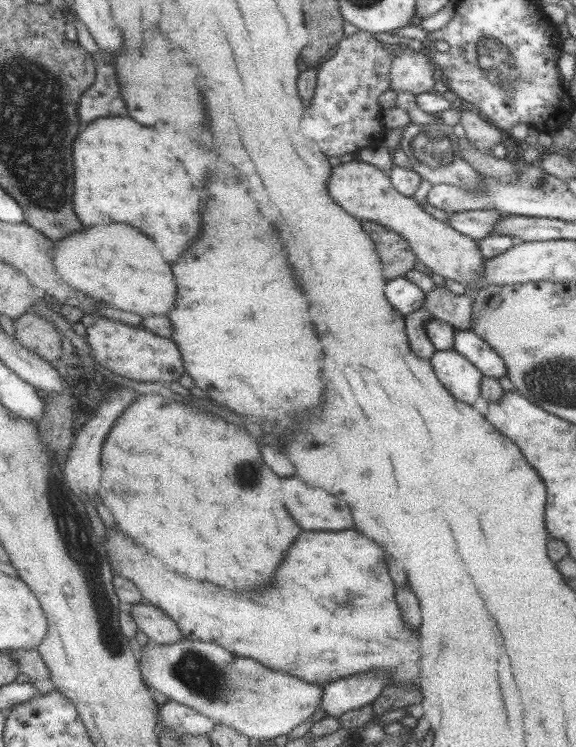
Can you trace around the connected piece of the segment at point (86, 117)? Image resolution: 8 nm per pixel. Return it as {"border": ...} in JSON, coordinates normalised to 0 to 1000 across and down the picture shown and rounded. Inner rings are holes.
{"border":[[[165,75],[167,104],[142,122],[134,138],[135,161],[144,169],[172,157],[220,157],[215,134],[208,130],[200,92]]]}

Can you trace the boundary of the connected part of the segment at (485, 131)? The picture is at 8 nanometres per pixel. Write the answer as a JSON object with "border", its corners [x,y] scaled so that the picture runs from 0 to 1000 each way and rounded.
{"border":[[[811,142],[800,146],[795,166],[806,173],[809,187],[828,201],[852,201],[856,195],[868,193],[878,181],[859,167],[837,161],[823,146]]]}

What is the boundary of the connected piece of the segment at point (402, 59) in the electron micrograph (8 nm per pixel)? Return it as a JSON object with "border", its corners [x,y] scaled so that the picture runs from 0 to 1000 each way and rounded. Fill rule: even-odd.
{"border":[[[694,60],[689,68],[677,70],[675,118],[686,126],[710,122],[714,126],[752,122],[755,86],[743,71],[722,70]]]}

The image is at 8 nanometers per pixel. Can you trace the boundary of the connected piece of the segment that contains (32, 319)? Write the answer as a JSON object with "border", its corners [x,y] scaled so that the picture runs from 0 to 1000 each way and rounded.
{"border":[[[47,418],[21,428],[24,451],[78,483],[106,477],[102,447],[94,434],[61,419]]]}

